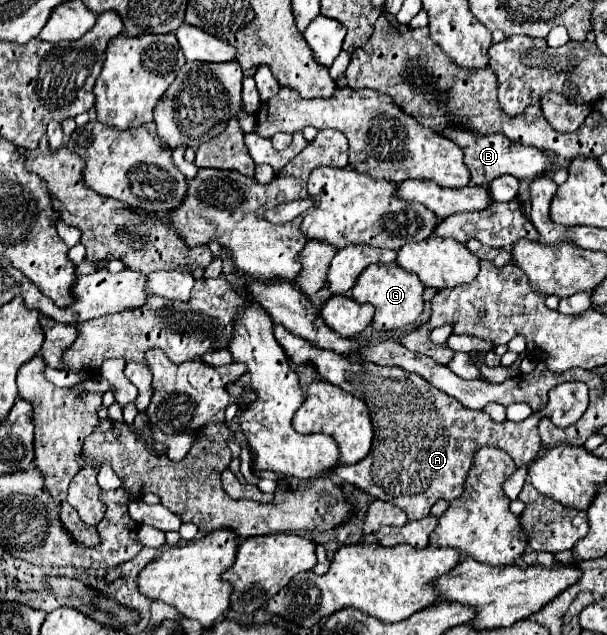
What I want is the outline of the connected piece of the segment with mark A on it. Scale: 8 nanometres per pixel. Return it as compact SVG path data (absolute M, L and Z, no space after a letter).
M275 324L275 338L293 364L315 366L323 380L361 398L369 406L375 430L369 454L353 466L335 468L333 474L379 500L399 506L407 512L409 520L429 516L429 510L437 500L451 502L461 496L467 472L473 464L473 454L481 446L505 450L517 466L527 466L541 450L537 434L541 414L531 414L531 408L525 402L509 404L507 420L497 424L485 412L465 408L455 398L427 384L427 380L403 372L401 368L351 362L337 352L315 348L281 324Z

